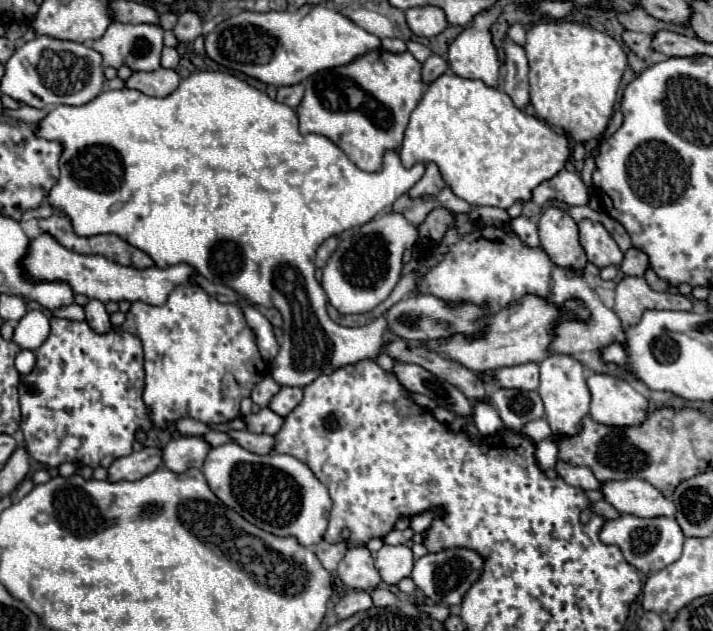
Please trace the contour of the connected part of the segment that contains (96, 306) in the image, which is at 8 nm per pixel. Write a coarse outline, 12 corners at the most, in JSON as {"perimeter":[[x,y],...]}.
{"perimeter":[[102,301],[84,307],[94,331],[110,331],[112,323]]}

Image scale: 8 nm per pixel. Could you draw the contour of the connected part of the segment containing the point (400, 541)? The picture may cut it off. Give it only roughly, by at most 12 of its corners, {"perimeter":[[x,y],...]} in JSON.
{"perimeter":[[412,529],[390,531],[386,545],[404,545],[412,539]]}

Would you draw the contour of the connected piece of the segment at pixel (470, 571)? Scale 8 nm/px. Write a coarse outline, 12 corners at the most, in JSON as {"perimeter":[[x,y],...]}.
{"perimeter":[[468,549],[428,553],[412,581],[432,601],[460,605],[480,577]]}

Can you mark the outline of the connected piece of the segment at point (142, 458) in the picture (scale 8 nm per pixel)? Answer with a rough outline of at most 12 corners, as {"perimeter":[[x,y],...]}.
{"perimeter":[[144,447],[116,459],[108,481],[138,481],[162,465],[162,451]]}

